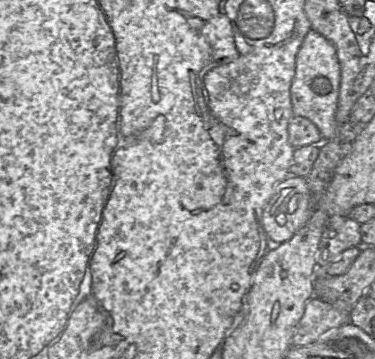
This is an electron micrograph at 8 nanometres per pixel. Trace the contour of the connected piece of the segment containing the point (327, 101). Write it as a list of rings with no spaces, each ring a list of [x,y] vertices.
[[[311,29],[297,53],[296,70],[290,94],[293,113],[308,118],[319,129],[324,140],[338,139],[339,124],[336,121],[341,68],[333,44],[323,35]]]

